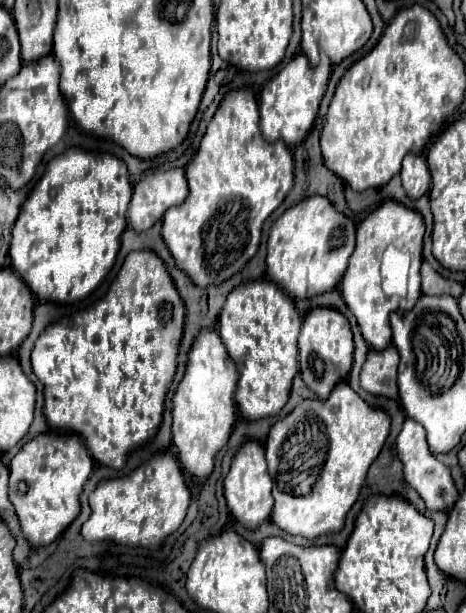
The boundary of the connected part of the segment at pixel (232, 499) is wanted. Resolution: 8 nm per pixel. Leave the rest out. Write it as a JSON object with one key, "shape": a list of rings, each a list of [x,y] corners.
{"shape":[[[255,440],[245,442],[239,448],[239,452],[235,454],[231,470],[225,478],[225,498],[227,498],[227,506],[233,514],[233,518],[249,530],[255,530],[259,524],[263,524],[271,516],[271,510],[273,510],[271,488],[273,488],[273,480],[267,470],[263,444],[255,442]]]}

